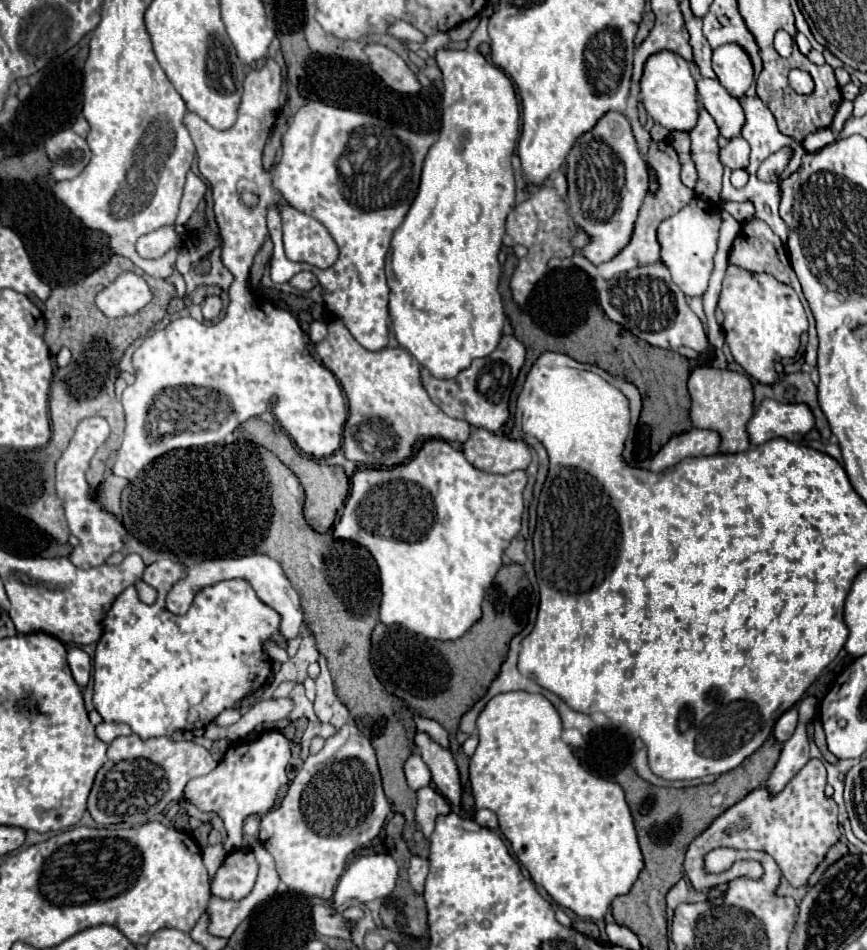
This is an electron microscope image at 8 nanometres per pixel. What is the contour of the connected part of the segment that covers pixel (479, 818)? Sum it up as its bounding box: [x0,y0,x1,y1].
[474,810,498,830]

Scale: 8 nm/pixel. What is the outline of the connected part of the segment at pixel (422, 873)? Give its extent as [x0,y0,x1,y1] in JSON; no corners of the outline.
[408,856,428,892]

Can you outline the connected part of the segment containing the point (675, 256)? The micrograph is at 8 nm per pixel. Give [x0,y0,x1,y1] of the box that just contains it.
[658,196,720,296]

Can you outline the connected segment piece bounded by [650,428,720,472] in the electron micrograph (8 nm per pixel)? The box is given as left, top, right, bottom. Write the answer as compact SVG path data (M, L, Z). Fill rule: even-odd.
M692 428L684 434L672 436L666 446L650 460L650 470L660 472L664 468L676 466L680 460L688 456L710 456L720 450L720 434L714 430Z

